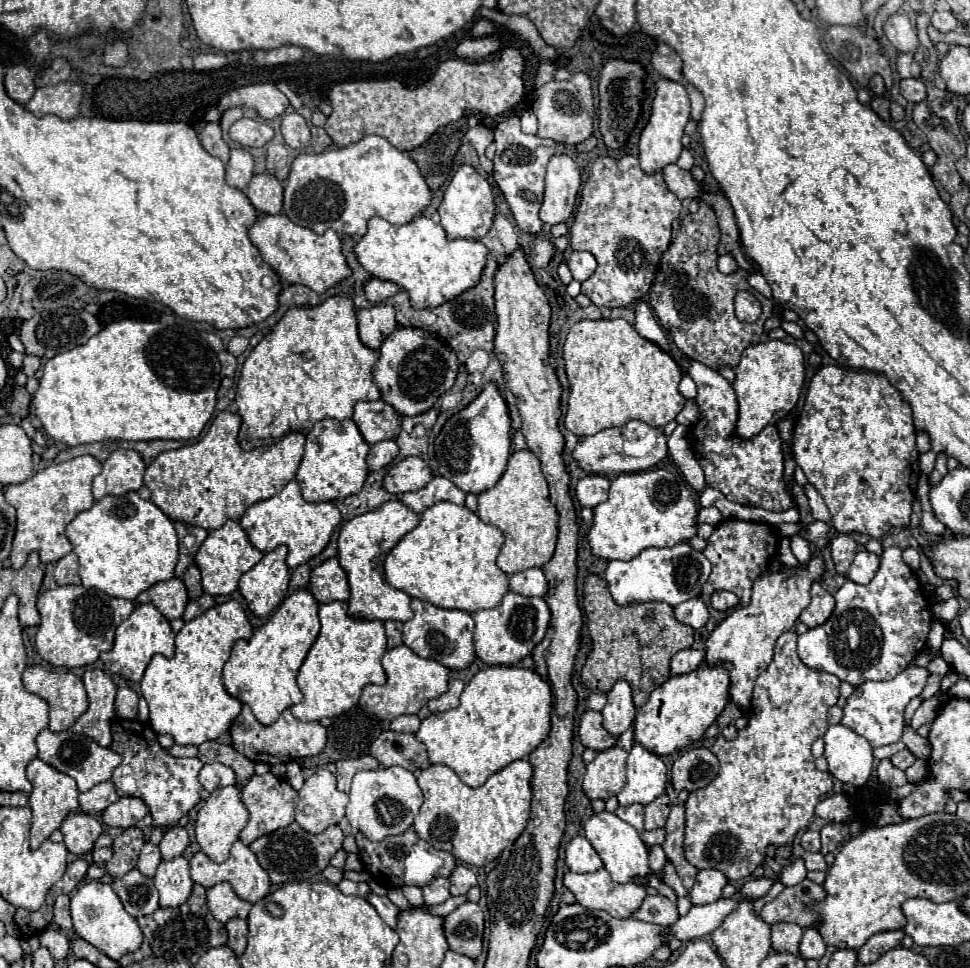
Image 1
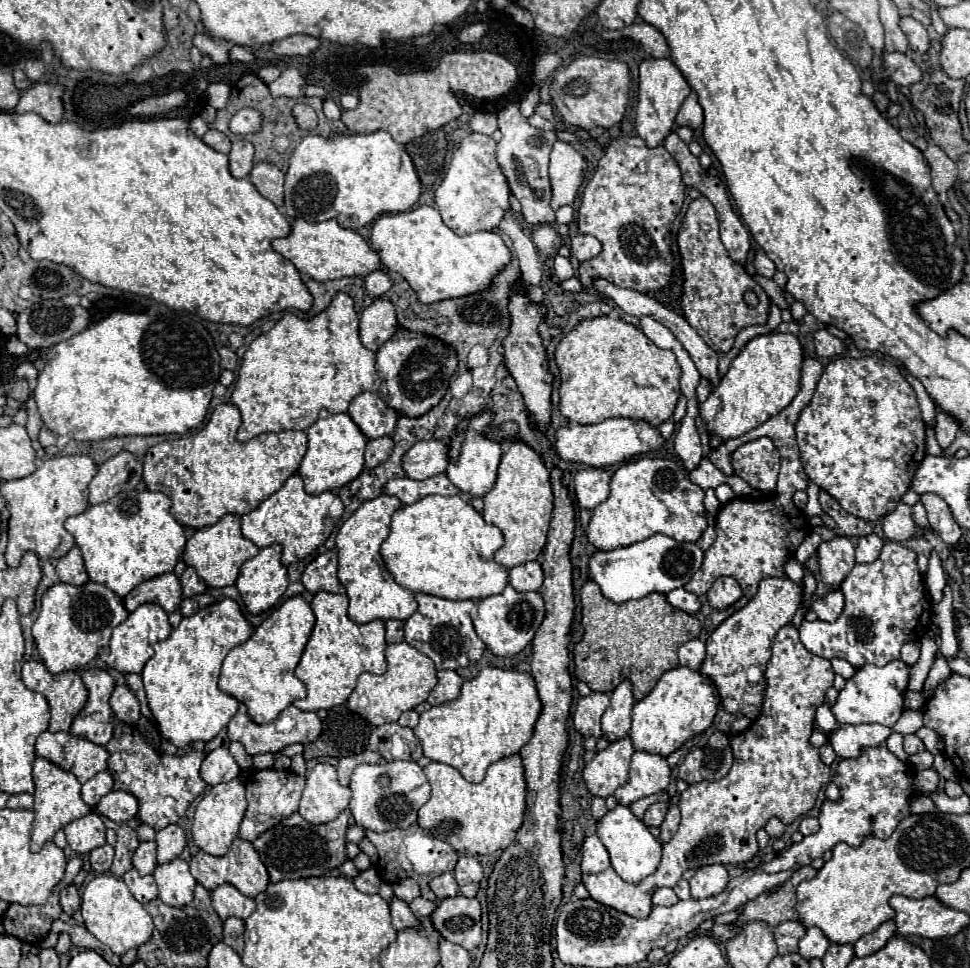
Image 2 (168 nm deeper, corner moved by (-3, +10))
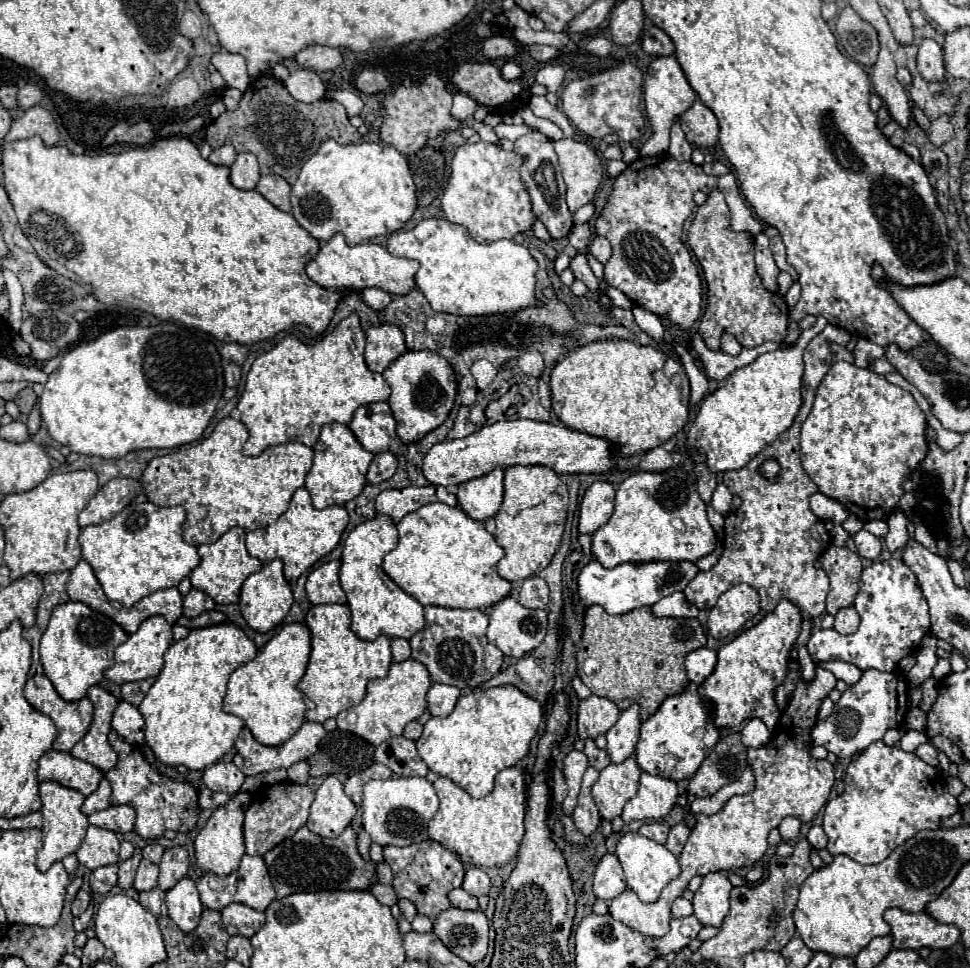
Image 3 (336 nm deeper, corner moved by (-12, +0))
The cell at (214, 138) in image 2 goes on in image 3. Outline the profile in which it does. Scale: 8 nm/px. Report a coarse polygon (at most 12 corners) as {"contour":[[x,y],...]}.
{"contour":[[231,145],[215,149],[209,155],[213,165],[229,165],[237,157]]}

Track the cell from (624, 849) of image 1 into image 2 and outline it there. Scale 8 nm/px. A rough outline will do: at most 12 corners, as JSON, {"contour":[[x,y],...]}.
{"contour":[[624,805],[596,829],[628,883],[652,875],[662,843]]}

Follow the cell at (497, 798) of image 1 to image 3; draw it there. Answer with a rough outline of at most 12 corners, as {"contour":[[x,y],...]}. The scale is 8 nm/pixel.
{"contour":[[509,767],[483,799],[447,777],[429,837],[465,865],[503,867],[525,833],[525,779]]}

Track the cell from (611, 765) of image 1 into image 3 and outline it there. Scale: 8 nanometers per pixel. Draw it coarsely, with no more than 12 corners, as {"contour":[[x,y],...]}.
{"contour":[[635,757],[611,763],[593,785],[601,819],[613,821],[637,795]]}

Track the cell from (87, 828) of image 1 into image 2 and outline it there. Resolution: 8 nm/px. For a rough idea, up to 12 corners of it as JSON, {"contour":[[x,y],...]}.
{"contour":[[98,813],[70,821],[64,827],[68,845],[90,853],[106,843]]}

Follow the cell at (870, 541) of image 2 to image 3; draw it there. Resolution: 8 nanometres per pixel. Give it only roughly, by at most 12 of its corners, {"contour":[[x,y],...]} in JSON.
{"contour":[[861,529],[853,537],[861,557],[877,559],[881,539]]}

